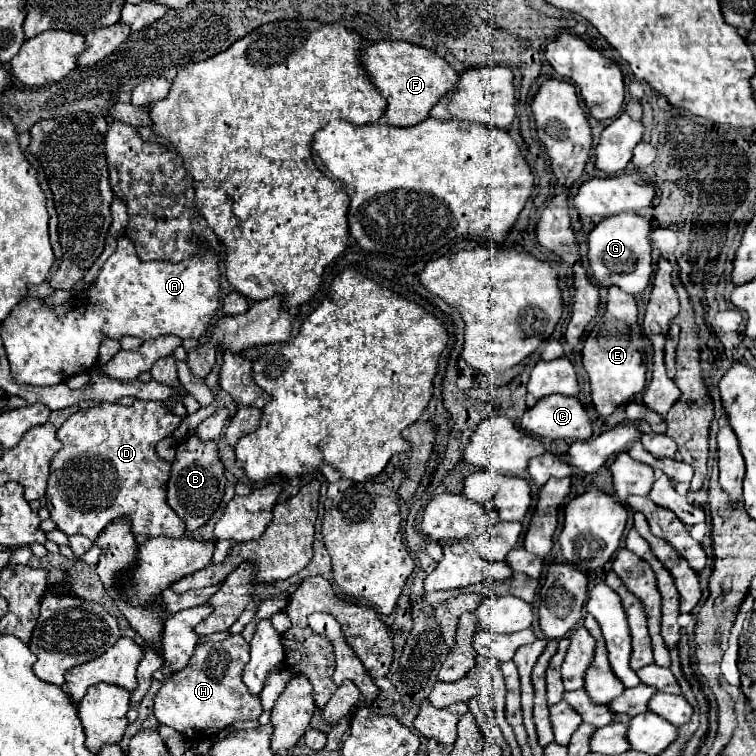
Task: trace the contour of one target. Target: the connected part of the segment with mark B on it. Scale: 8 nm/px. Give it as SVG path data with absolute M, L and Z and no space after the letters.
M195 436L177 444L175 454L177 456L175 456L175 462L171 464L171 476L167 482L167 504L185 522L185 530L193 532L201 528L221 504L223 488L225 488L223 464L217 454L217 444L213 440L203 442Z

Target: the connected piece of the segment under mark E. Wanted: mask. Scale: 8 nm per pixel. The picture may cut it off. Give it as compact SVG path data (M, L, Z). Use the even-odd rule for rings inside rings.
M611 286L607 288L605 316L599 326L599 334L589 334L581 350L583 366L591 382L593 406L601 416L609 416L617 406L627 404L637 392L645 388L645 342L641 328L637 326L637 304L635 298L623 290Z

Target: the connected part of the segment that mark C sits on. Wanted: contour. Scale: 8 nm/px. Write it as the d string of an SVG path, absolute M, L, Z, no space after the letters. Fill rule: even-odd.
M560 394L541 398L533 408L527 408L521 428L551 440L587 440L593 432L583 404L576 397Z

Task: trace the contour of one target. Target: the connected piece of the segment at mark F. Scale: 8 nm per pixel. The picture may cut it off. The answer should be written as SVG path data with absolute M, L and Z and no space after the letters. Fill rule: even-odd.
M373 42L361 50L359 64L367 72L367 78L387 100L383 118L389 126L415 126L423 122L435 102L439 102L439 98L459 80L459 74L443 58L409 42Z

